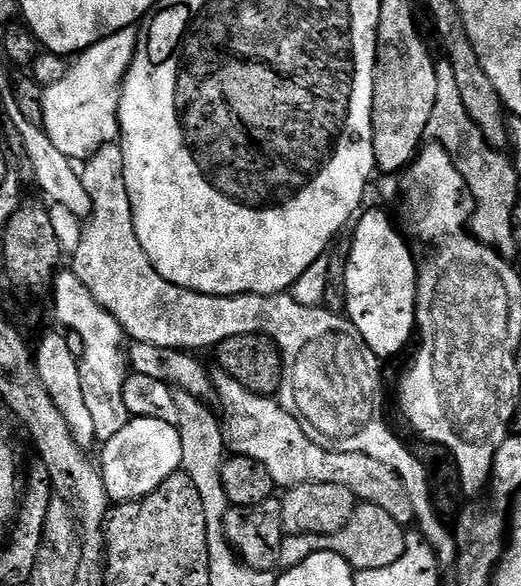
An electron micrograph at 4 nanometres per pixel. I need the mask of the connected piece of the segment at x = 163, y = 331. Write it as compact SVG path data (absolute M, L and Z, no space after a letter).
M118 144L103 146L97 154L93 154L83 163L80 179L90 196L92 212L83 223L80 243L76 253L70 258L70 270L78 276L78 280L82 280L82 284L86 284L86 288L90 288L98 304L102 304L102 308L106 308L106 312L110 312L110 316L118 320L125 335L132 342L158 344L158 348L189 352L201 352L200 350L207 346L219 347L220 342L230 336L258 334L268 338L280 349L280 358L284 362L284 376L280 380L278 394L280 407L290 412L294 420L298 420L302 432L306 432L306 436L310 436L314 444L343 454L370 456L378 460L378 464L393 470L410 496L419 533L423 534L424 539L432 546L441 567L455 567L456 539L453 531L444 527L445 519L436 513L429 471L424 471L423 464L404 447L403 440L394 431L388 430L388 422L384 419L384 394L380 391L381 359L365 344L347 317L343 313L335 314L334 311L324 310L325 308L320 306L298 304L298 300L294 300L288 292L270 296L239 294L233 298L223 298L190 292L186 288L170 284L170 280L158 276L154 264L150 264L150 256L146 256L142 244L138 244L130 196L126 192L122 148Z

